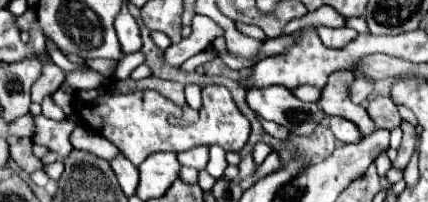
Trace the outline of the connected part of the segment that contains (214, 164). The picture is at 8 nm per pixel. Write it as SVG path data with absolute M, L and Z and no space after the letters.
M210 147L210 161L208 161L206 171L208 171L214 179L220 179L220 177L224 175L224 169L228 167L224 155L226 155L226 153L224 153L222 147Z

